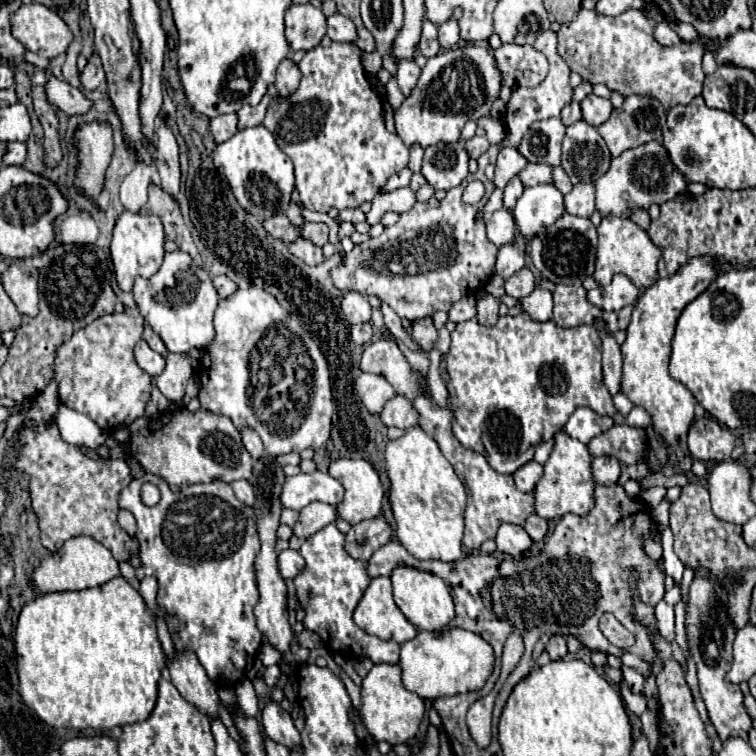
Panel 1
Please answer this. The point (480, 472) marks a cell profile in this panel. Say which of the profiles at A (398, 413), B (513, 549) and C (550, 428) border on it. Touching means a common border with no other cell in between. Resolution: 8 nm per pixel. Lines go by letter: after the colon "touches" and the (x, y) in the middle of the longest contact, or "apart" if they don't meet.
A: touches (415, 411)
B: touches (507, 523)
C: touches (473, 449)

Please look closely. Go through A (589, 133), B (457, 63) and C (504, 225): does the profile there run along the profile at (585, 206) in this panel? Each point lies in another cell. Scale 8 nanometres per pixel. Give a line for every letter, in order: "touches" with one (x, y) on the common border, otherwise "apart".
A: touches (583, 182)
B: apart
C: apart

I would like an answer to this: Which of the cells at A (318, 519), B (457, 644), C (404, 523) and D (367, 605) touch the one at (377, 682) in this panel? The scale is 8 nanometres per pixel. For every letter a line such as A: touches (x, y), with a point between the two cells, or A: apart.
A: apart
B: touches (405, 687)
C: apart
D: apart

